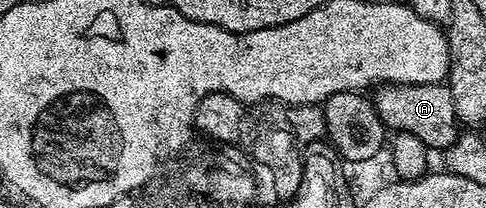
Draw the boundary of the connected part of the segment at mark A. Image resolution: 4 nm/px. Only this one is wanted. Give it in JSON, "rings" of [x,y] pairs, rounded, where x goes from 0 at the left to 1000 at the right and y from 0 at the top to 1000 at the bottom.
{"rings":[[[796,399],[772,423],[774,457],[763,462],[778,563],[792,615],[809,635],[852,639],[883,716],[920,716],[942,663],[942,577],[928,428],[912,399]]]}

